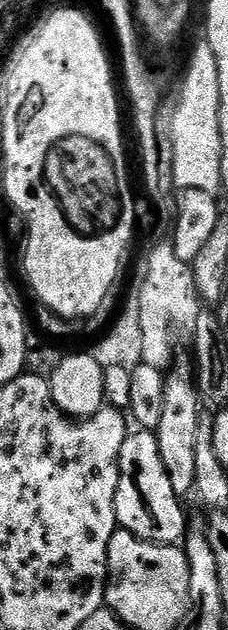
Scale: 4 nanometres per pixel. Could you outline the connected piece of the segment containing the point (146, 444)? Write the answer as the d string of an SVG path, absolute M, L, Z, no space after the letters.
M143 428L129 433L122 444L120 479L116 493L116 521L119 529L129 530L144 542L161 542L163 546L179 543L186 529L186 513L181 499L170 488L170 476L162 468L162 452L158 452L155 433Z

